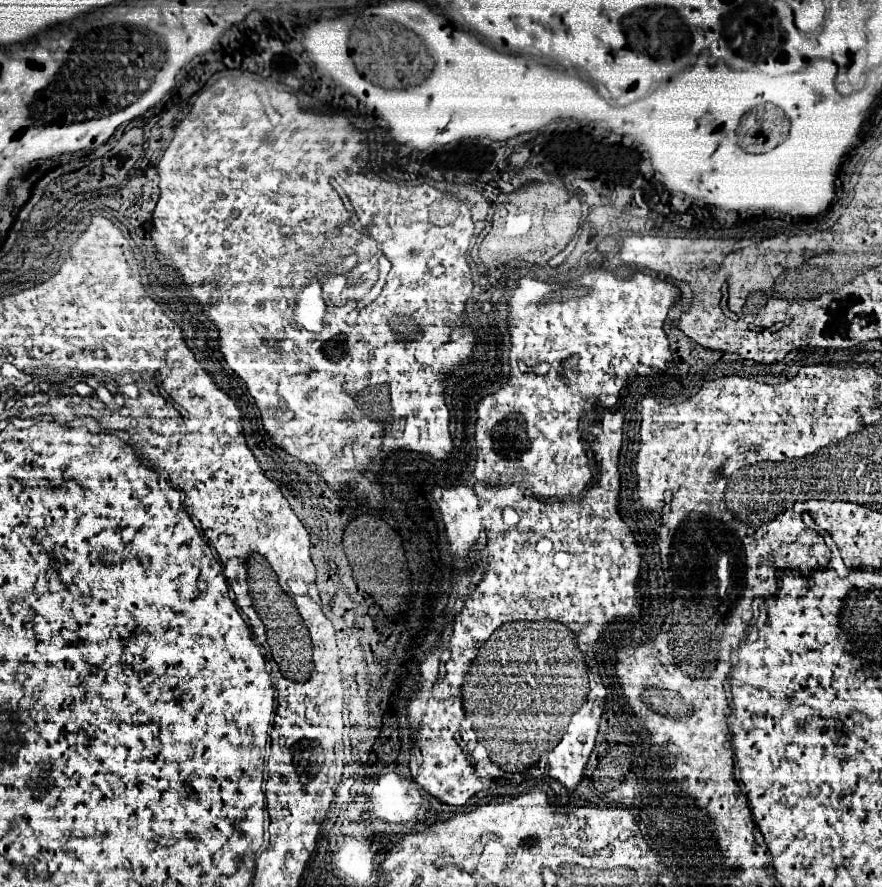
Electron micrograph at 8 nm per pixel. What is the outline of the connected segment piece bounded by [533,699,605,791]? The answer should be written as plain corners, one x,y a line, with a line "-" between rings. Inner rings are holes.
589,699
589,703
583,703
583,707
573,715
573,719
567,725
567,731
563,733
563,739
549,751
541,755
541,761
537,763
537,771
533,771
533,777
553,777
559,779
567,789
575,789
581,783
585,765
589,761
589,755
595,747
595,739
599,733
599,721
605,709
605,701

